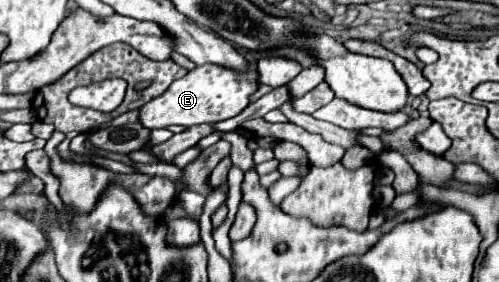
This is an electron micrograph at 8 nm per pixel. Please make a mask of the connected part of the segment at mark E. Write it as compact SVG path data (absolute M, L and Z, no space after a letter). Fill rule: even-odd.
M202 65L188 71L182 79L176 79L162 95L154 97L146 105L140 107L140 123L146 129L162 129L170 125L202 125L202 123L216 123L238 115L246 105L252 91L256 91L258 71L252 65L252 73L234 73L226 67L216 65Z

